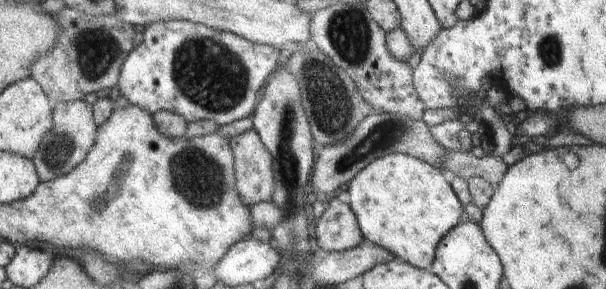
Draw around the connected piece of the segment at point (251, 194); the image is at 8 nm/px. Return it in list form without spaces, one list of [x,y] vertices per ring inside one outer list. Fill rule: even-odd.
[[[254,127],[254,130],[232,138],[231,145],[237,160],[236,182],[244,204],[252,209],[263,202],[274,203],[275,157],[264,144],[260,132]]]

